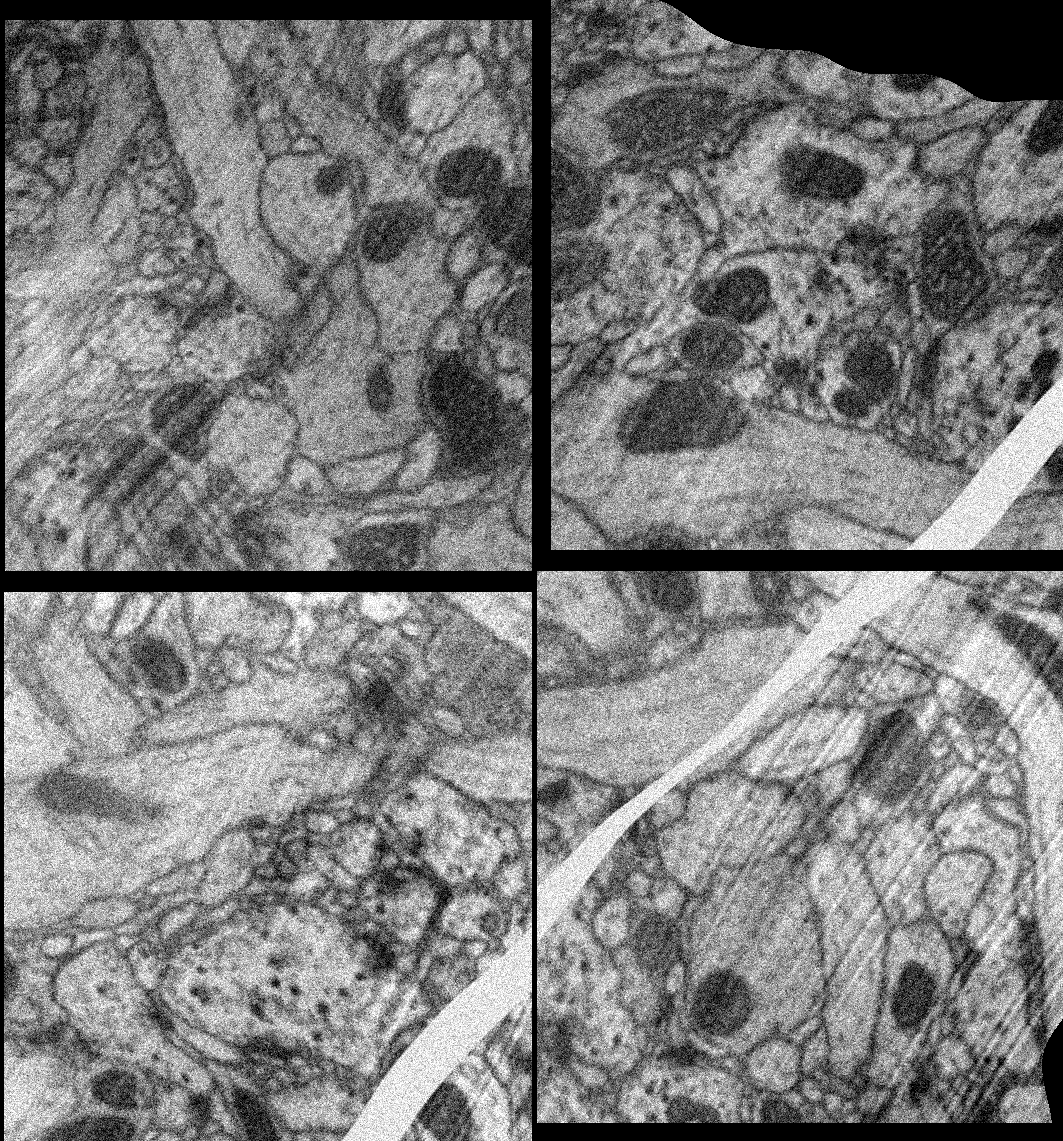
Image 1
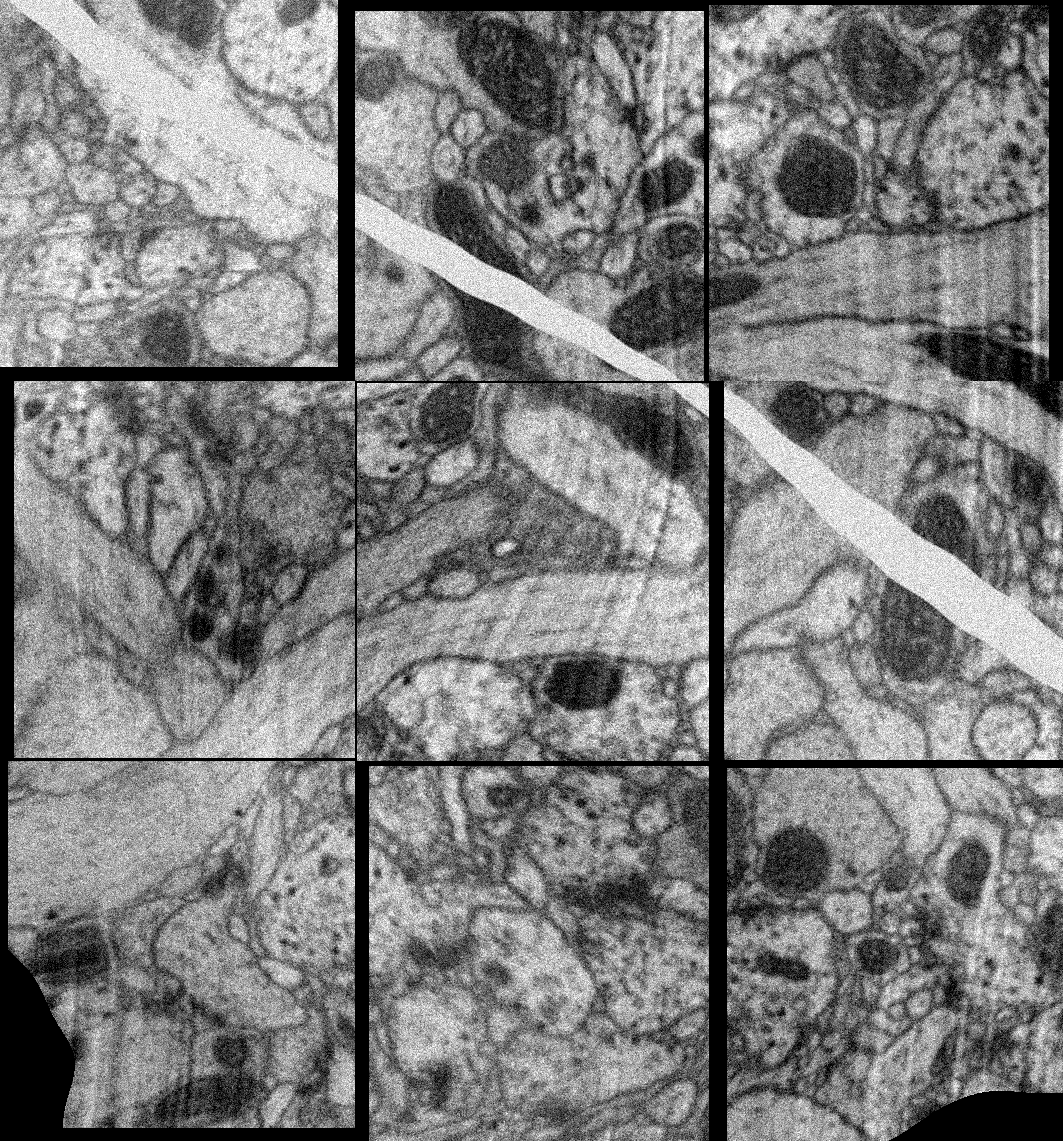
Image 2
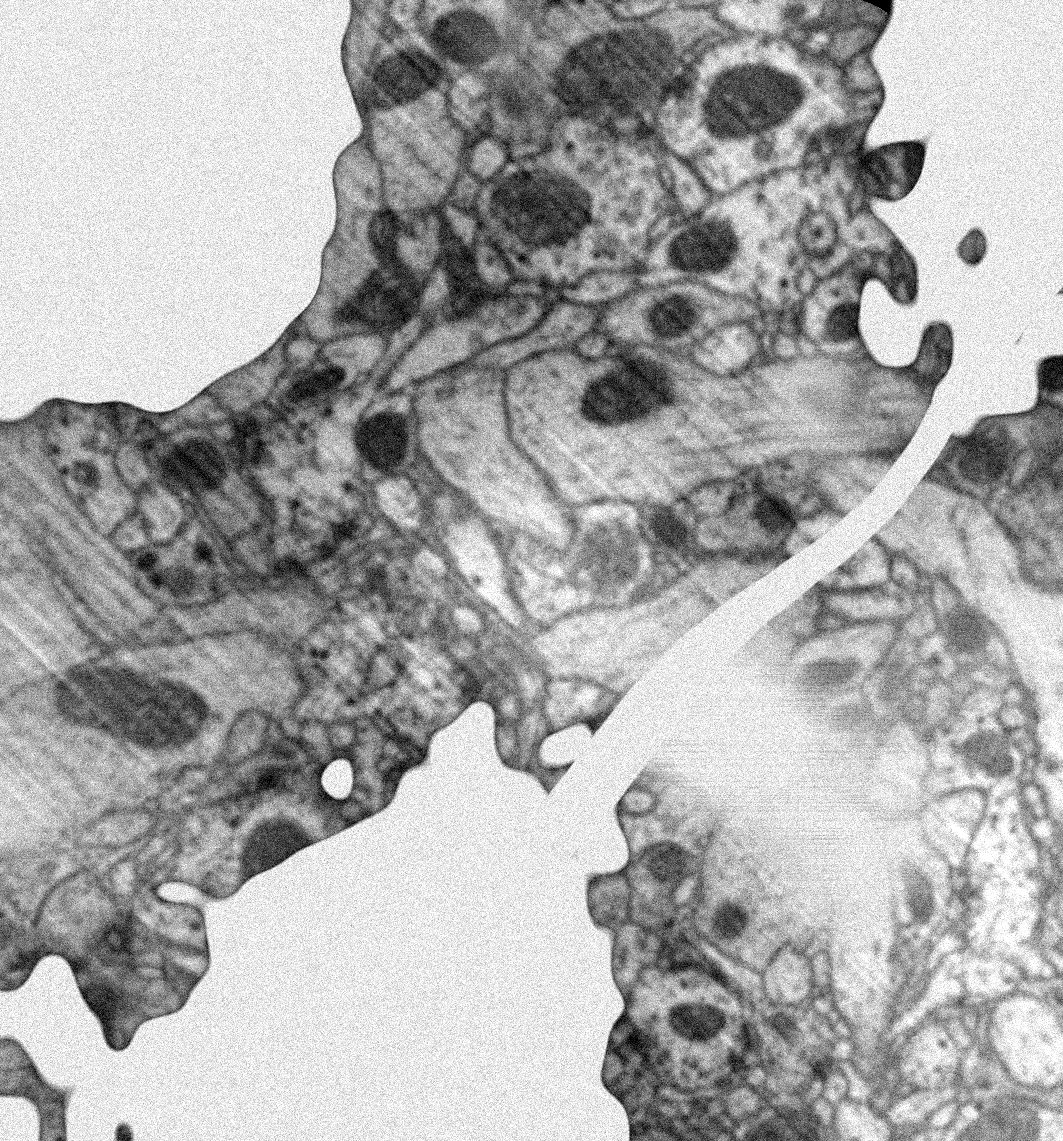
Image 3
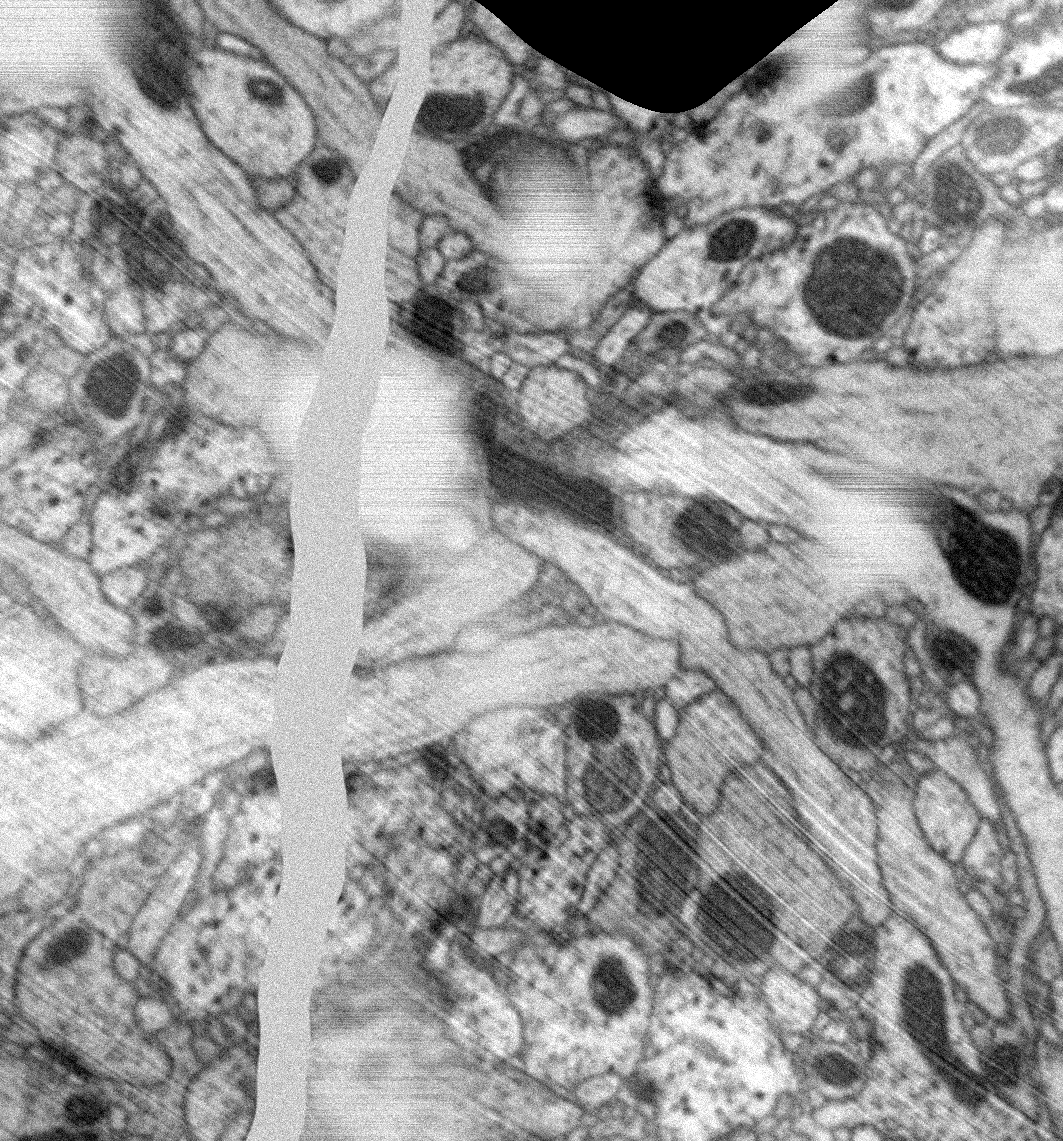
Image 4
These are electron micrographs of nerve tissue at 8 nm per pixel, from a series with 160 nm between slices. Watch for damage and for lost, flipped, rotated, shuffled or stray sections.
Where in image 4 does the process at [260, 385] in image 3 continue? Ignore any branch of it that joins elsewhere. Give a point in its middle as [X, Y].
[228, 386]

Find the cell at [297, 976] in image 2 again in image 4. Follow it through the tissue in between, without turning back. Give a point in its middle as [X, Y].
[151, 1016]

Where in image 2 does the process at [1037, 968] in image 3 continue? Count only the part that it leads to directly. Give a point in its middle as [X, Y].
[1059, 847]

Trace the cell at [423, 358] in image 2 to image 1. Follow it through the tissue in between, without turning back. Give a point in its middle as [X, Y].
[417, 472]

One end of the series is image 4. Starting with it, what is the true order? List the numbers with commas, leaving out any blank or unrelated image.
4, 2, 1, 3

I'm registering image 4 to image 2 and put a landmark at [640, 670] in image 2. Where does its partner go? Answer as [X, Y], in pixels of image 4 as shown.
[632, 706]

